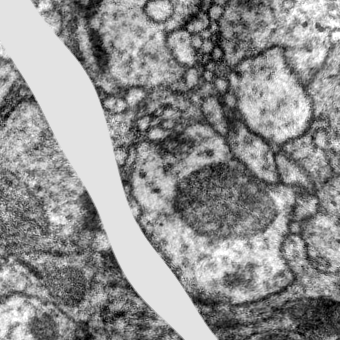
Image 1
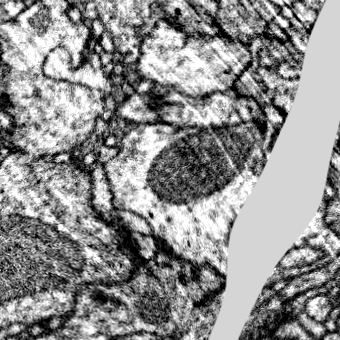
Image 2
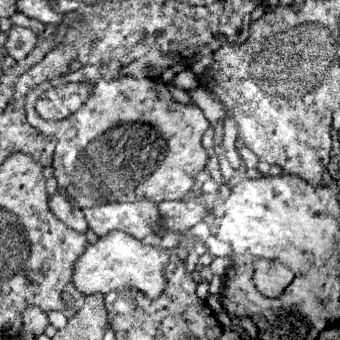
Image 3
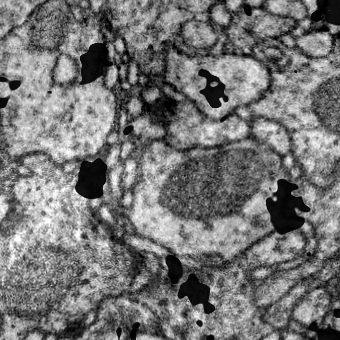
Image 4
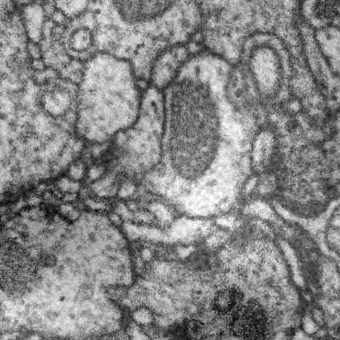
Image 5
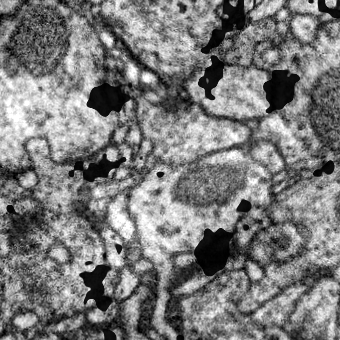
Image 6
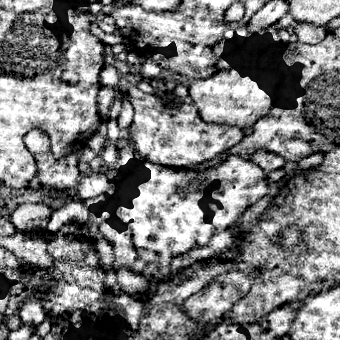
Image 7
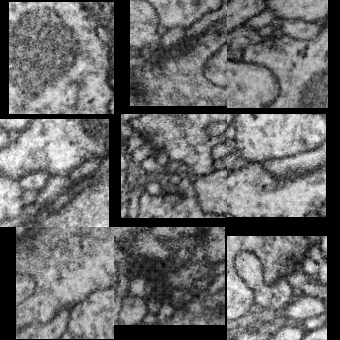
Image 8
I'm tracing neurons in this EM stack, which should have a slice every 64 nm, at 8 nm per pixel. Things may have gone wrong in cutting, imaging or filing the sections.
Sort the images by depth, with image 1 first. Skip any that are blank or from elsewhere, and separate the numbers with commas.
1, 2, 3, 4, 5, 6, 7, 8

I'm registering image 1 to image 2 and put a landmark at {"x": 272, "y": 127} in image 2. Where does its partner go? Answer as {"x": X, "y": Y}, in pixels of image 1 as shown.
{"x": 301, "y": 207}

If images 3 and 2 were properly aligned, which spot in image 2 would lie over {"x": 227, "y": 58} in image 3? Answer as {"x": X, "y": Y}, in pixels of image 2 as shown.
{"x": 104, "y": 274}

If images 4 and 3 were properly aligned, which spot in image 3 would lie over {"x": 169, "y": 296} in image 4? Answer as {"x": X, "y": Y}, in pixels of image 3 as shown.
{"x": 182, "y": 42}

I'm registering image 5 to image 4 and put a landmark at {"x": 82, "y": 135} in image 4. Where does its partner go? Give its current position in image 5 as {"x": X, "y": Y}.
{"x": 110, "y": 250}

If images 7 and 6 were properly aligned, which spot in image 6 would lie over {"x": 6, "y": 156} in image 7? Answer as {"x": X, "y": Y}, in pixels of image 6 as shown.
{"x": 4, "y": 160}

